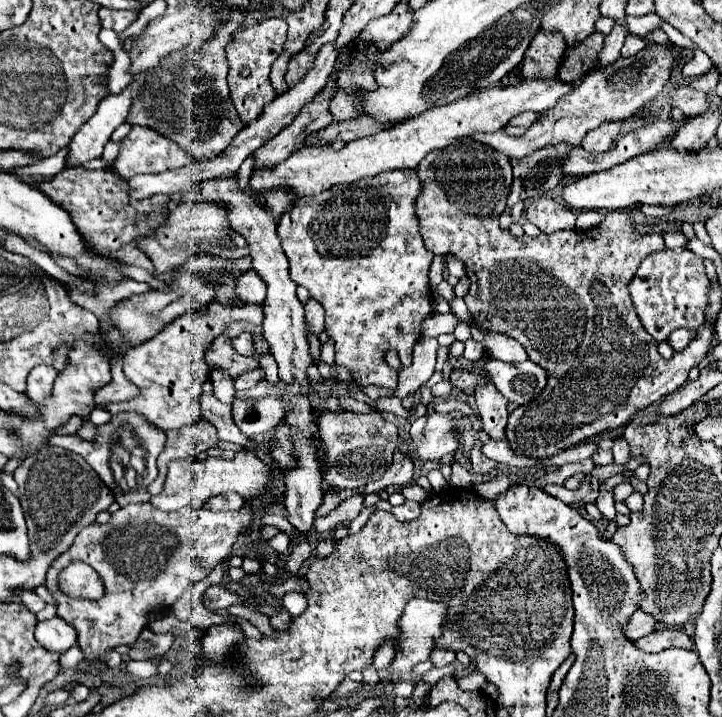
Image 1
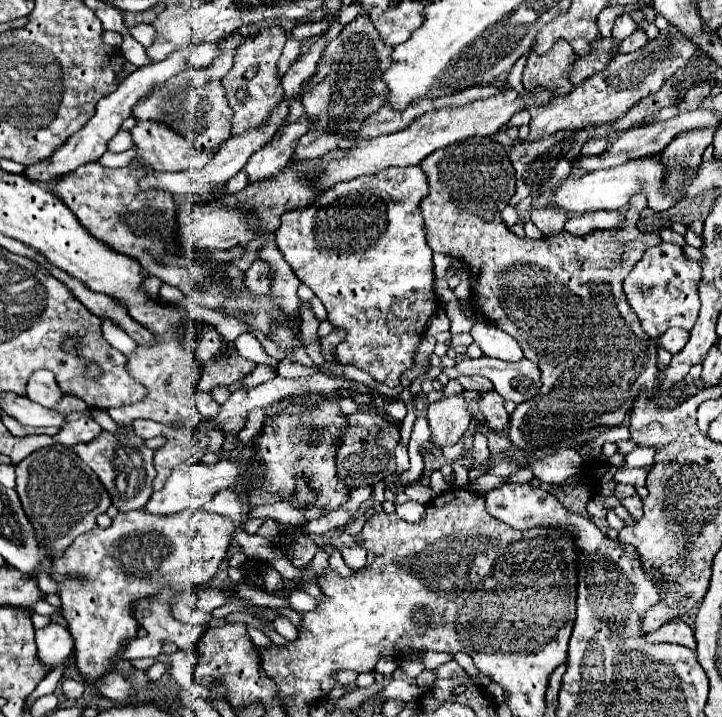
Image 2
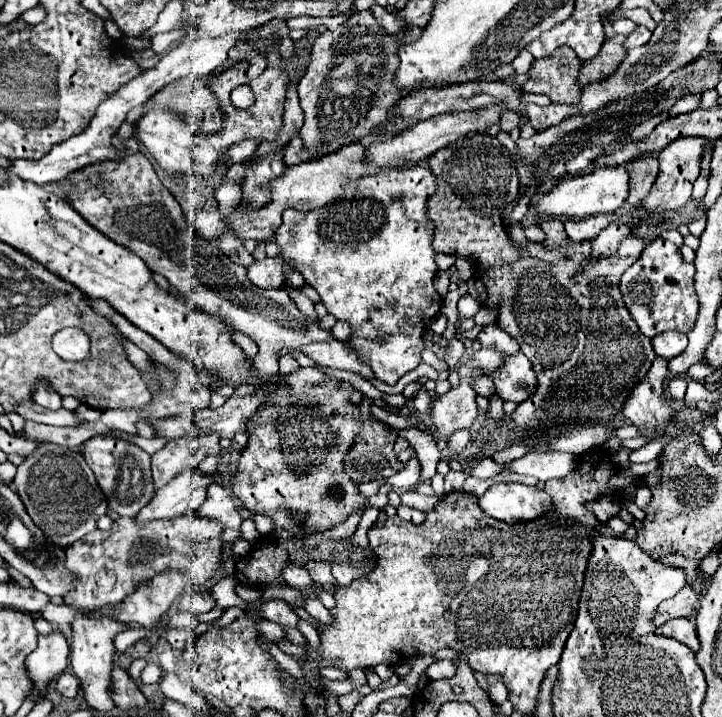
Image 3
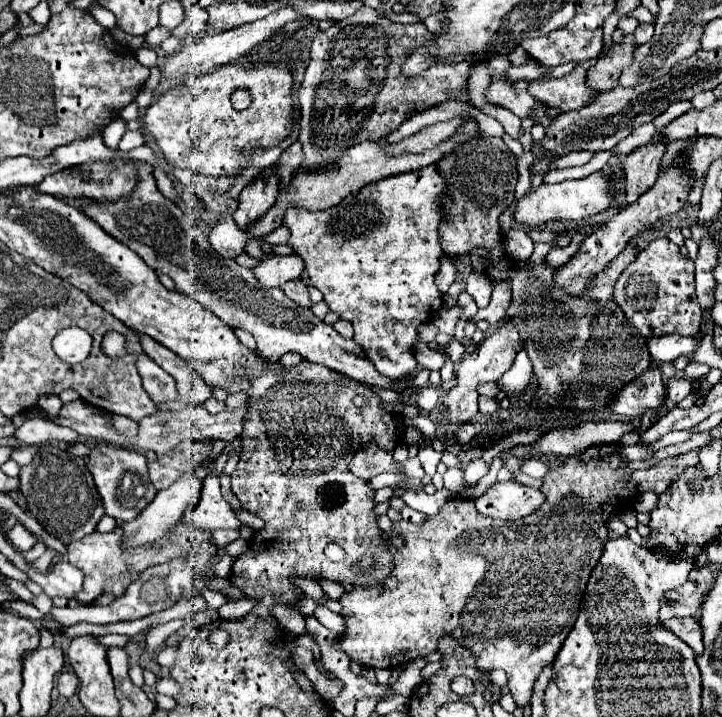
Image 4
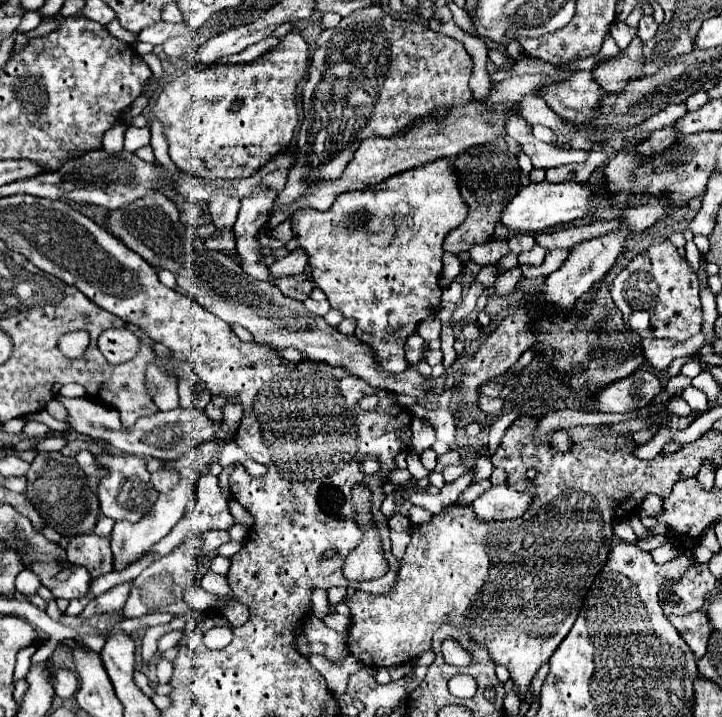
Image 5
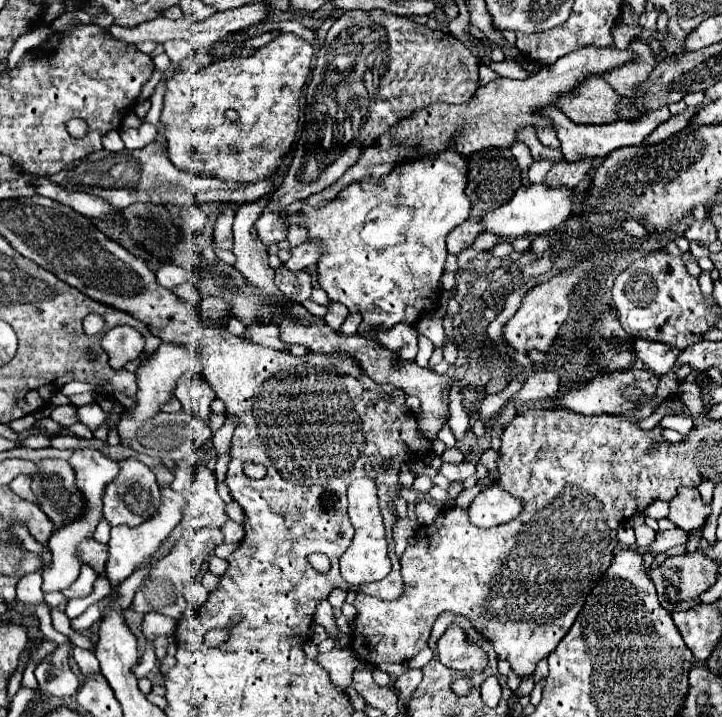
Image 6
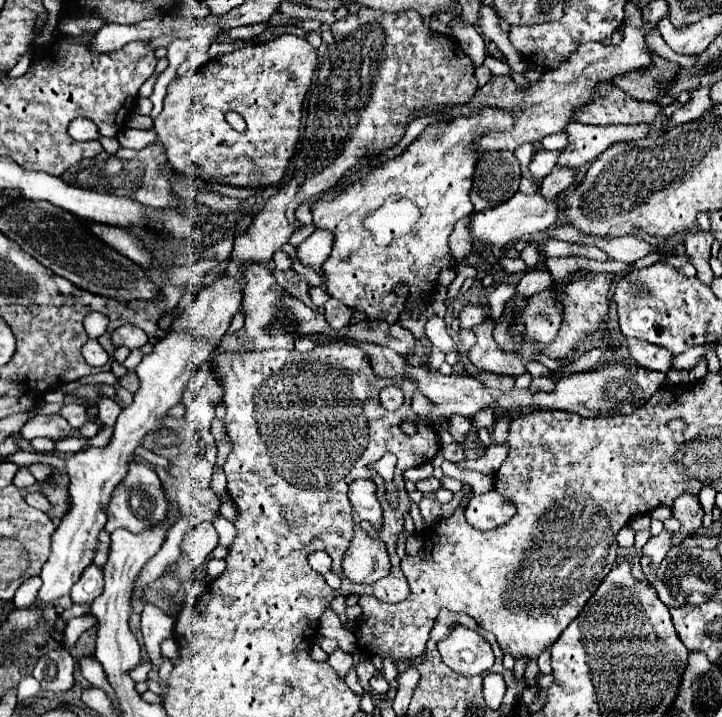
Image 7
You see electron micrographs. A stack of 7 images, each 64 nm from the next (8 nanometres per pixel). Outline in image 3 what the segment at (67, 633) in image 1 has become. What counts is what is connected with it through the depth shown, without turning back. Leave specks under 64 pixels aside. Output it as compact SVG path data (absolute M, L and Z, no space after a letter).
M62 632L38 636L38 648L26 658L28 674L34 680L34 692L44 688L56 674L68 666L68 642Z

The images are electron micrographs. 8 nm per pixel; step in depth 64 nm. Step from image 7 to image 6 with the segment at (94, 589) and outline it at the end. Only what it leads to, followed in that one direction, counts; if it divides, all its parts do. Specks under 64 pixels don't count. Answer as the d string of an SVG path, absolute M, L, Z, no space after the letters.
M84 564L84 568L80 568L80 578L76 582L72 582L62 594L72 600L72 598L84 598L92 592L92 586L94 586L94 580L98 578L98 574Z

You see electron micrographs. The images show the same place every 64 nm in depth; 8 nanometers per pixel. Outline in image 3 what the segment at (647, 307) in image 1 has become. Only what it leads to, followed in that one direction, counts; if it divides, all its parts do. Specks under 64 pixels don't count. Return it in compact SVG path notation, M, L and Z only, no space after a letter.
M662 238L650 242L644 248L642 256L624 272L620 280L620 292L644 336L654 338L666 330L678 330L688 334L694 328L698 316L694 272L694 264L682 260L680 248Z

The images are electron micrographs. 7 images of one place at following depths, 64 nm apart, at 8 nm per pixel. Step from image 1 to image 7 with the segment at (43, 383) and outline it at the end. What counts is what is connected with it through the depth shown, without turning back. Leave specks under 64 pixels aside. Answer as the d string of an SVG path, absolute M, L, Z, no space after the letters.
M64 404L58 414L60 414L72 428L80 428L84 422L88 422L86 406L80 406L80 404Z

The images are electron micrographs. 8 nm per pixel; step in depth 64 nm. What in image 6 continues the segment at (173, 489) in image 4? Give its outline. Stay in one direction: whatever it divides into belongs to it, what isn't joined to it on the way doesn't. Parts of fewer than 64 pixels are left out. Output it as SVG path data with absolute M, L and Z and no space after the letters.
M162 490L162 502L160 508L156 512L156 516L152 516L152 520L146 520L144 524L140 524L140 528L128 528L128 526L116 526L110 532L110 558L106 564L106 576L112 580L112 586L120 586L120 582L124 582L134 570L136 566L148 558L158 546L160 542L174 530L174 526L182 520L182 510L186 504L186 494L184 492L176 492L176 490Z

